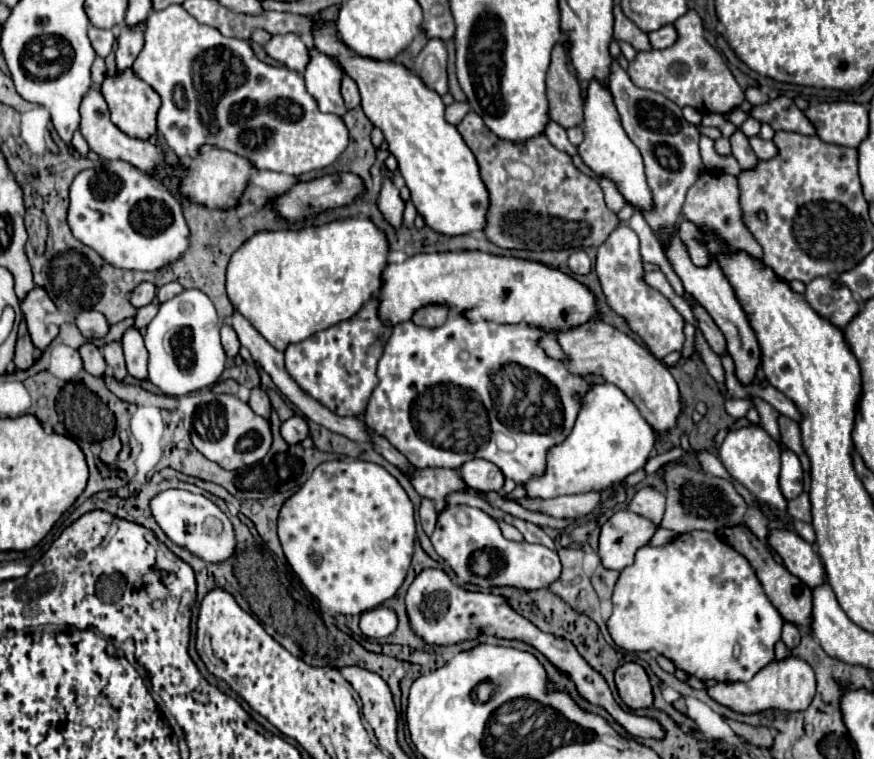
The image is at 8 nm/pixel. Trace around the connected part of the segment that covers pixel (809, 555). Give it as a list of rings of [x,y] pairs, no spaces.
[[[774,530],[768,534],[768,544],[782,556],[784,566],[810,588],[818,588],[826,580],[826,572],[812,546],[792,530]]]

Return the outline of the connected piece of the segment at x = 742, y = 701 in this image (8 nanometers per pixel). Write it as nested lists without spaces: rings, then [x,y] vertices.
[[[788,656],[782,662],[772,662],[770,666],[762,668],[750,682],[728,682],[728,684],[714,684],[708,688],[710,698],[718,704],[732,708],[740,714],[758,714],[764,710],[784,710],[784,712],[800,712],[806,710],[814,698],[816,680],[814,670],[800,658]]]

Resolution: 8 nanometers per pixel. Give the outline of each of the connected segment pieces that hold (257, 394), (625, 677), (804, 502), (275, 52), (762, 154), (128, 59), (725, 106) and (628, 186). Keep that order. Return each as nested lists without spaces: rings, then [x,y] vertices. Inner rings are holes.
[[[254,388],[254,390],[252,390],[252,396],[250,396],[248,406],[250,406],[258,416],[264,416],[264,420],[270,418],[270,400],[268,400],[268,394],[266,394],[262,388]]]
[[[628,662],[616,670],[616,688],[622,702],[630,710],[650,708],[654,702],[648,676],[644,668],[636,662]]]
[[[802,492],[800,496],[796,496],[796,500],[788,502],[788,514],[794,520],[802,520],[802,522],[810,522],[810,500],[808,494]]]
[[[282,34],[282,36],[272,36],[272,40],[264,46],[264,50],[290,70],[302,74],[304,68],[308,66],[308,48],[302,42],[300,36],[296,34]]]
[[[752,136],[750,138],[750,148],[754,150],[754,154],[760,160],[770,160],[772,156],[776,156],[776,146],[770,140],[762,140],[758,136]]]
[[[144,24],[130,28],[124,26],[122,34],[118,38],[118,48],[116,48],[116,66],[118,66],[118,74],[132,68],[136,56],[140,54],[144,46]]]
[[[688,10],[680,20],[674,22],[678,40],[674,46],[652,52],[638,52],[636,60],[628,66],[628,76],[638,88],[660,92],[674,104],[692,106],[702,114],[716,112],[726,114],[744,100],[744,92],[734,80],[732,72],[724,64],[722,56],[704,38],[704,26],[694,10]]]
[[[596,80],[590,82],[588,96],[584,100],[584,142],[578,146],[578,154],[582,156],[584,164],[594,174],[602,174],[602,176],[610,178],[632,206],[642,208],[642,210],[652,206],[652,196],[650,196],[650,190],[646,184],[640,150],[626,136],[610,92]]]

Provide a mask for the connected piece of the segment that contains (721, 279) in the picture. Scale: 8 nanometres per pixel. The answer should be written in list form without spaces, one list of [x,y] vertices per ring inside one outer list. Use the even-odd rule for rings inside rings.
[[[674,234],[670,240],[670,246],[666,250],[666,256],[674,268],[674,272],[680,276],[686,292],[690,292],[712,316],[712,320],[716,322],[716,326],[722,330],[722,334],[726,336],[726,346],[728,346],[728,354],[734,358],[736,364],[736,376],[740,378],[740,382],[752,382],[756,378],[756,370],[760,366],[760,348],[758,348],[758,340],[754,330],[748,324],[748,318],[742,310],[742,306],[738,304],[732,286],[728,284],[726,276],[722,274],[722,270],[716,266],[716,262],[712,262],[708,268],[698,268],[690,262],[686,246],[680,242],[680,238]]]

